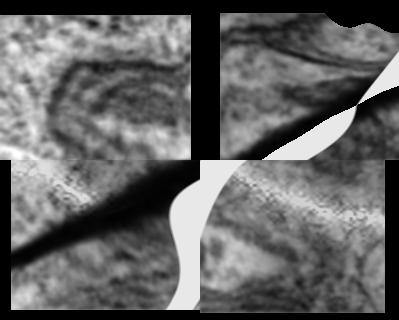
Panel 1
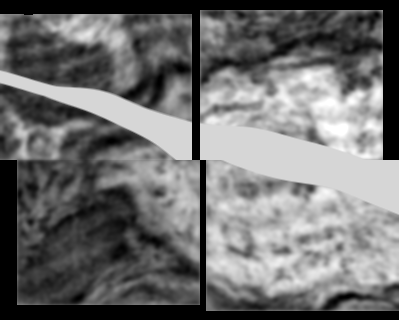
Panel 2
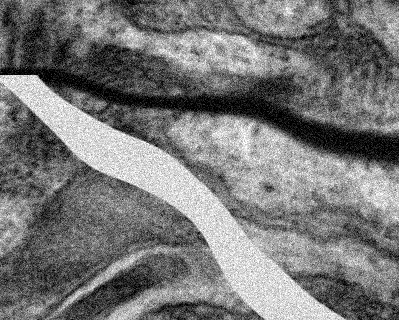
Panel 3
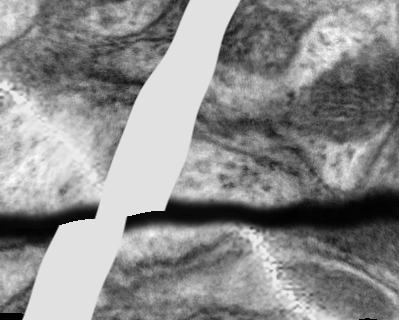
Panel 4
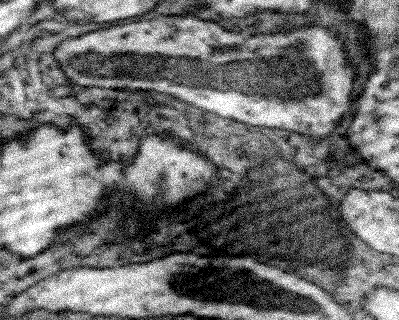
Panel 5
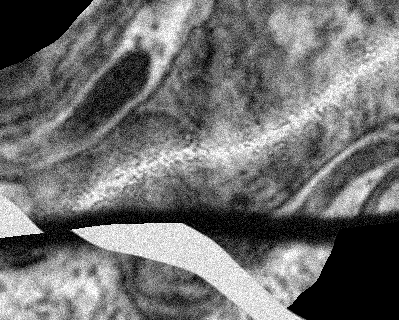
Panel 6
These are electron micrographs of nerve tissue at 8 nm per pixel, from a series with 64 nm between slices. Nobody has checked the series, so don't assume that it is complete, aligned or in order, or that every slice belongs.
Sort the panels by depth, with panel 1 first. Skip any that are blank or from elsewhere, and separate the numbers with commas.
1, 6, 5, 3, 4, 2

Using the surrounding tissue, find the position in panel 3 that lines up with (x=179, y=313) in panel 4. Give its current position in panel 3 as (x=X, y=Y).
(x=243, y=313)

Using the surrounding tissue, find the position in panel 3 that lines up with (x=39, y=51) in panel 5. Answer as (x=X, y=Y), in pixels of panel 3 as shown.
(x=363, y=60)

